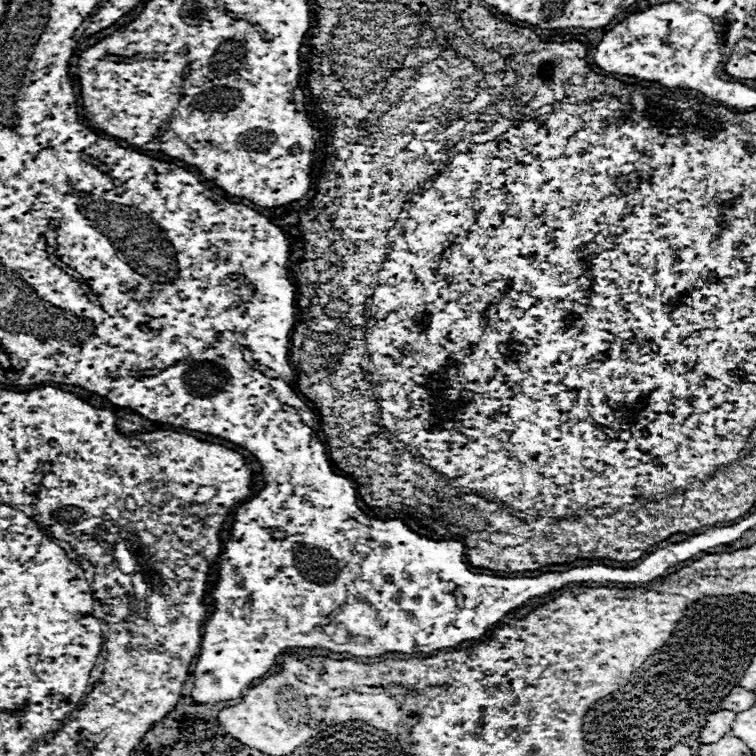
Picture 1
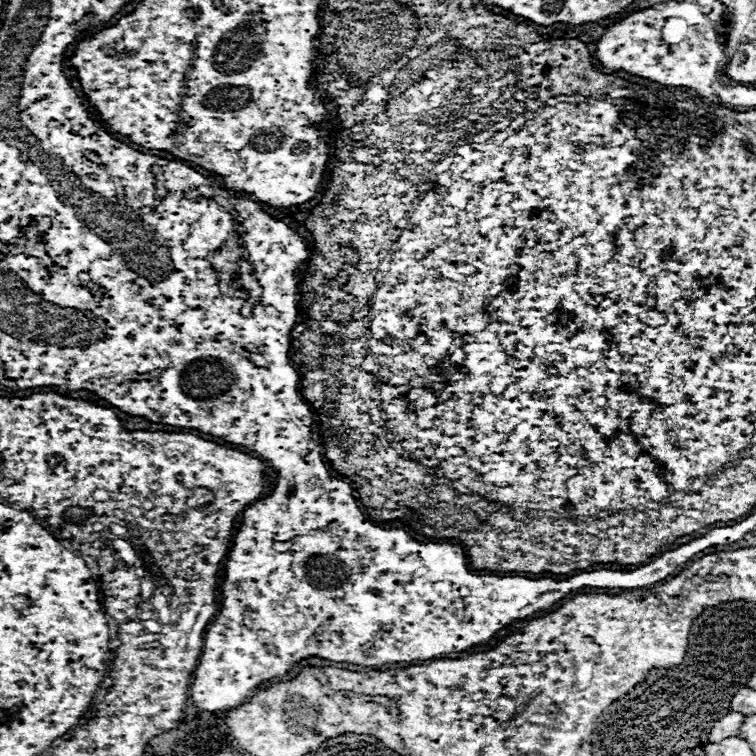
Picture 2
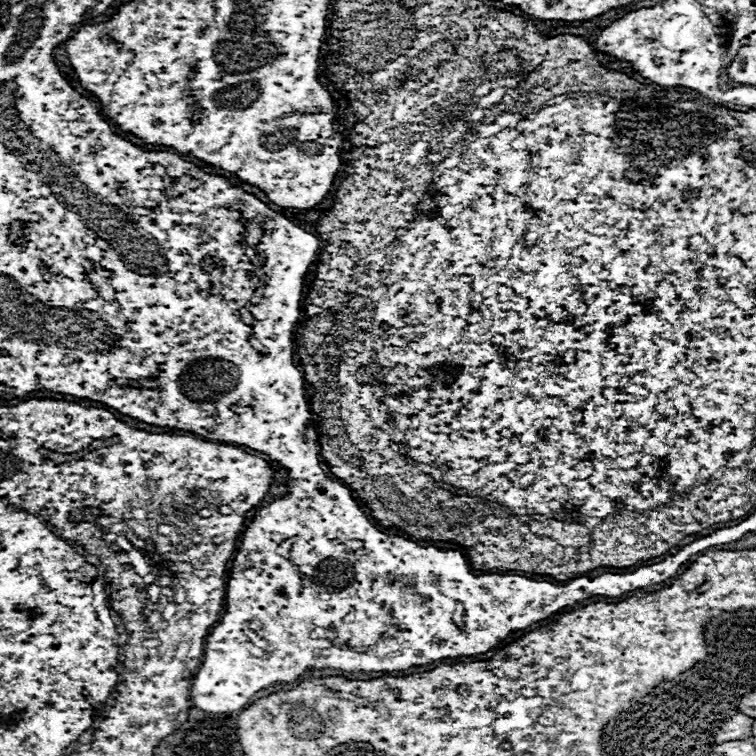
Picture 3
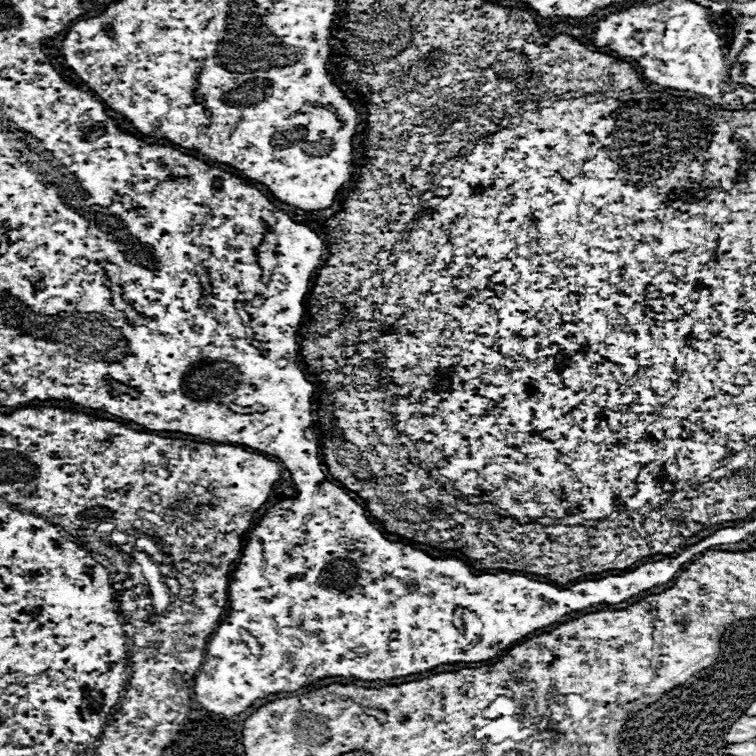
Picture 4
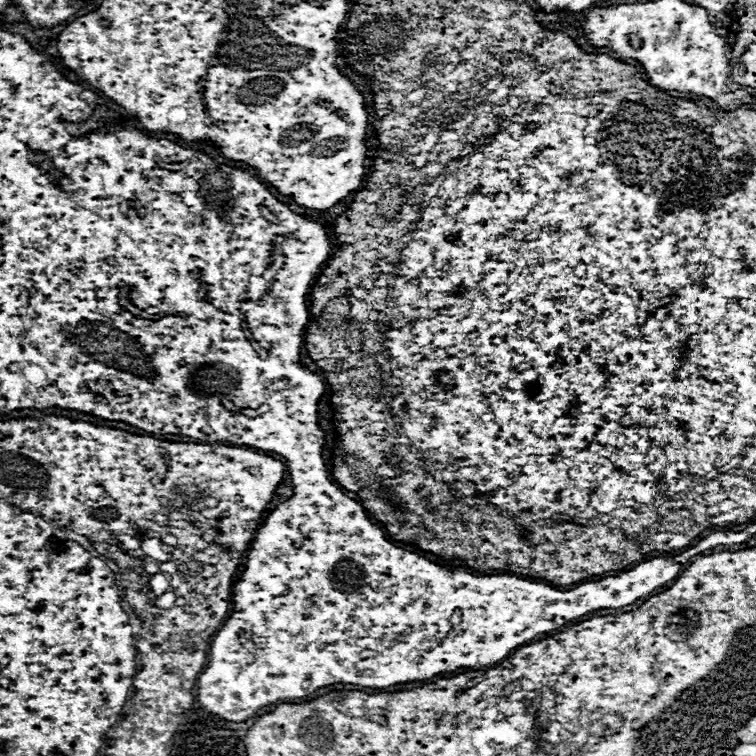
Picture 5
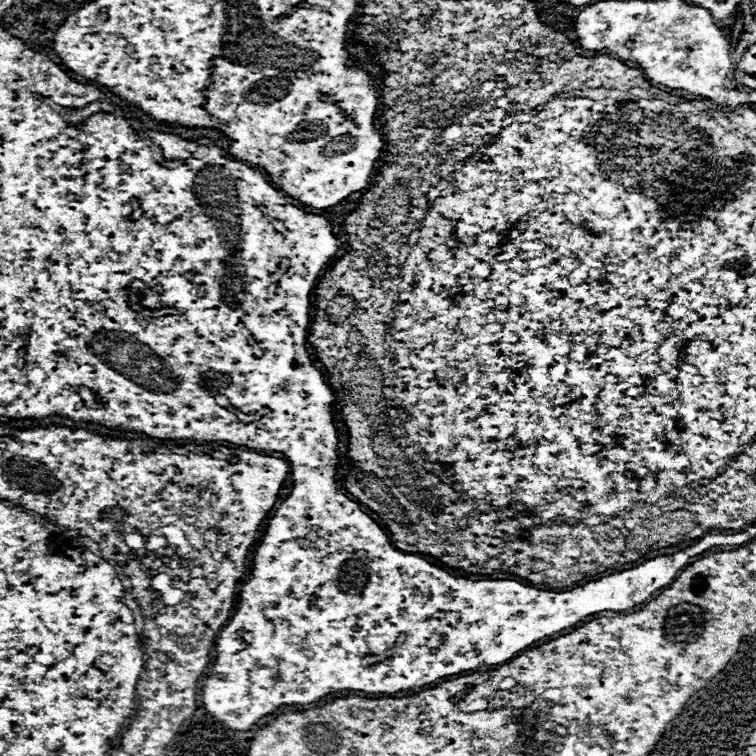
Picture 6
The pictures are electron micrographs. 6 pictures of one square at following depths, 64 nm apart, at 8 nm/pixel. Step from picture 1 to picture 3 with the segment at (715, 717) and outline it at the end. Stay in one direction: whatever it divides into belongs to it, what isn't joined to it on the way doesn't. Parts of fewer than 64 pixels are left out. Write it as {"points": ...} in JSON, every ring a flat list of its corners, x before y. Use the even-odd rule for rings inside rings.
{"points":[[738,712,728,722,724,722,722,728,716,730,716,744,722,744,722,742,731,740,748,739,751,735,753,723,753,718,742,714,742,712]]}

